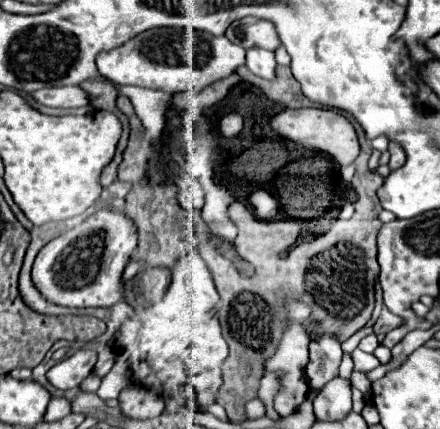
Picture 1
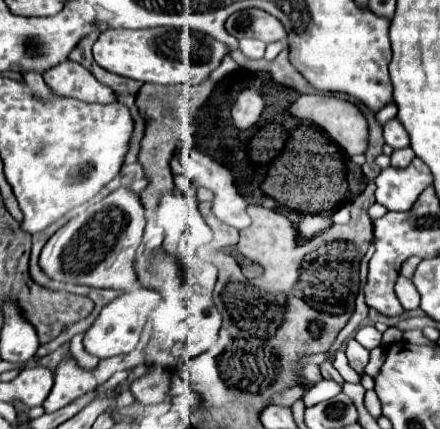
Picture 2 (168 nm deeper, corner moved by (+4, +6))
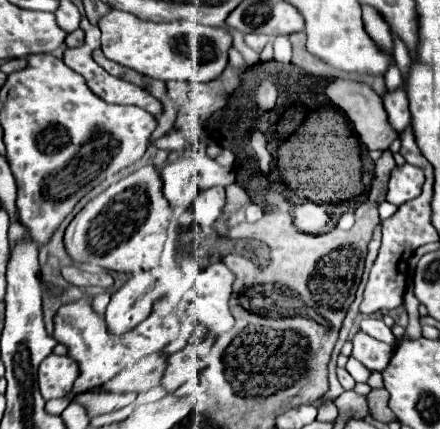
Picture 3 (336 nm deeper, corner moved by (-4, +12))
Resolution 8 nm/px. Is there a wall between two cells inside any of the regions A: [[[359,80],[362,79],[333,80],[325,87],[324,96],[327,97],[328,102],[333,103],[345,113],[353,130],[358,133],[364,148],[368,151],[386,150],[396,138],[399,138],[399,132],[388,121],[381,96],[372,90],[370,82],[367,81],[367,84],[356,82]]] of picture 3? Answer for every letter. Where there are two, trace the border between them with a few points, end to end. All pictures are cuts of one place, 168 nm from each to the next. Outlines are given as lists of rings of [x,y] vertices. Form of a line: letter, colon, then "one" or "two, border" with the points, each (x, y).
A: one

